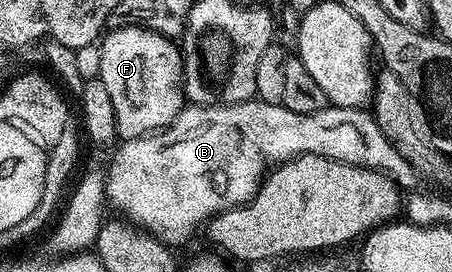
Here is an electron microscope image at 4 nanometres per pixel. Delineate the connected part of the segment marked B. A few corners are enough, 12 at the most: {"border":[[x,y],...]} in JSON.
{"border":[[191,104],[124,141],[117,202],[178,248],[316,154],[420,174],[374,115]]}

